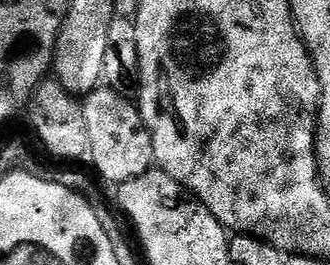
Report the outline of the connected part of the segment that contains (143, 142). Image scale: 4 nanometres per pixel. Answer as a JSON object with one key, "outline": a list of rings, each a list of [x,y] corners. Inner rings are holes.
{"outline":[[[105,87],[93,89],[81,98],[84,123],[92,146],[90,161],[99,178],[111,181],[114,187],[150,172],[155,164],[152,135],[142,118],[142,112],[131,98]]]}

